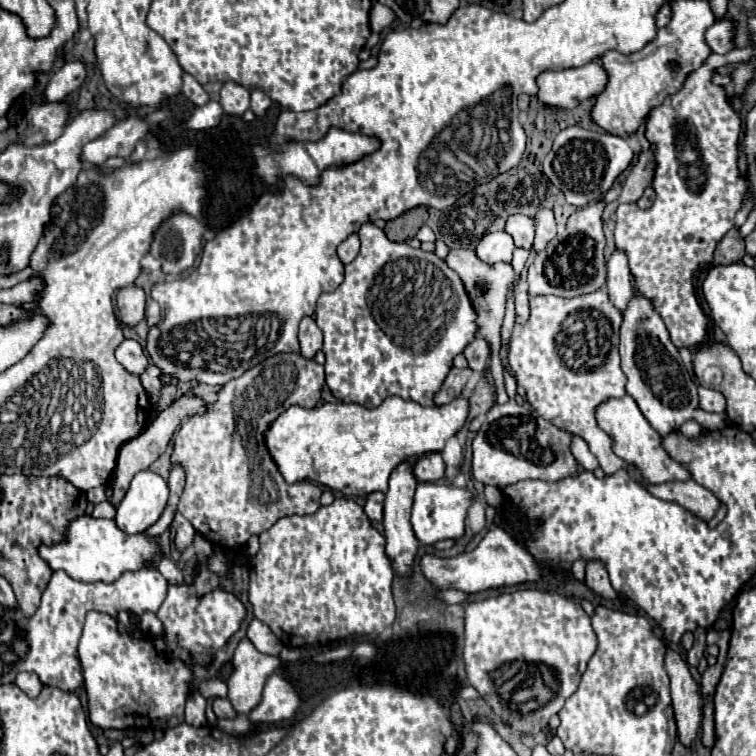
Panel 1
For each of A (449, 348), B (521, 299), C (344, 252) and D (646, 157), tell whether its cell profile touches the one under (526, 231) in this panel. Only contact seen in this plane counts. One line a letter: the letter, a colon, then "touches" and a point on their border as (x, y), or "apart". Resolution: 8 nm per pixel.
A: apart
B: apart
C: apart
D: apart

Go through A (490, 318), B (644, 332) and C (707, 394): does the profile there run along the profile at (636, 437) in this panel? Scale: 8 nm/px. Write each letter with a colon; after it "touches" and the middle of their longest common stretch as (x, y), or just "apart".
A: apart
B: touches (644, 415)
C: apart

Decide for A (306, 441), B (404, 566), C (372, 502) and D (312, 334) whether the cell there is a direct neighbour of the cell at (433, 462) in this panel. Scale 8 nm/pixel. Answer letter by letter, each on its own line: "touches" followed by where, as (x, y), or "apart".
A: touches (427, 454)
B: touches (414, 475)
C: apart
D: apart

